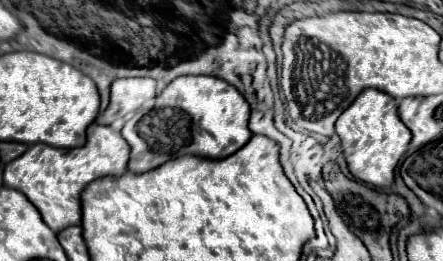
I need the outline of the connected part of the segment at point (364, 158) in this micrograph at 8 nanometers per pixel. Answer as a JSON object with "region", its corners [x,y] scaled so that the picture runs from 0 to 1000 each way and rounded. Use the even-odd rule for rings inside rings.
{"region":[[[822,345],[763,452],[758,506],[772,536],[772,582],[786,621],[790,667],[817,705],[844,720],[880,720],[889,697],[894,628],[903,621],[930,536],[926,498],[898,444],[898,383],[858,345]]]}

